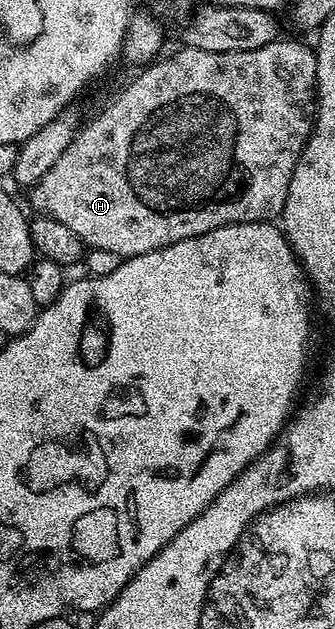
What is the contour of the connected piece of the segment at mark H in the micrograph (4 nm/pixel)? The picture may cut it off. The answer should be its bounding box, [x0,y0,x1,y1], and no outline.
[30,40,318,260]

